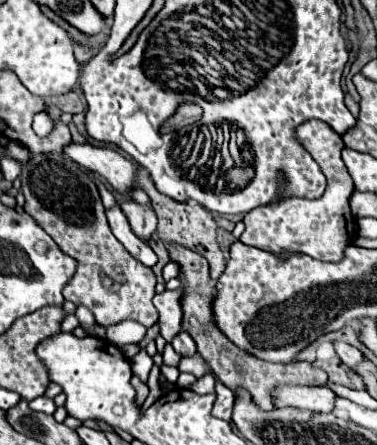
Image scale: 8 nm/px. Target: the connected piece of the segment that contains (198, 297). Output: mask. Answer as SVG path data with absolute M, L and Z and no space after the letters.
M167 244L171 260L175 260L177 264L181 264L181 272L187 280L187 288L185 288L185 296L183 296L183 330L187 330L191 334L191 338L197 344L197 352L203 356L203 360L211 366L213 374L229 388L229 390L237 390L243 388L251 394L255 406L259 406L261 410L275 410L275 402L271 392L279 386L285 384L301 384L301 386L325 386L327 384L327 374L323 374L323 370L313 368L309 362L295 362L295 364L273 364L273 362L265 362L259 360L247 352L243 352L241 348L233 346L233 342L229 342L215 326L213 322L213 314L211 314L211 300L215 296L215 290L209 282L205 282L203 278L207 278L207 260L201 258L199 254L177 246L177 244Z

